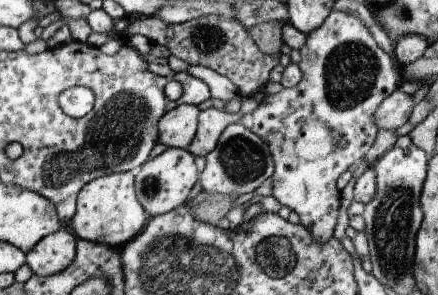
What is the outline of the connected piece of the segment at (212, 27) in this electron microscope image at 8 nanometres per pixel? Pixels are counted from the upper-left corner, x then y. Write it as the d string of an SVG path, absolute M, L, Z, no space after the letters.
M147 16L130 24L125 29L123 38L126 40L135 34L143 34L153 44L165 46L174 58L183 60L188 66L204 66L226 76L235 84L241 96L255 94L269 80L269 72L279 64L280 56L263 53L240 21L222 16L199 16L179 24L167 24L157 16Z

